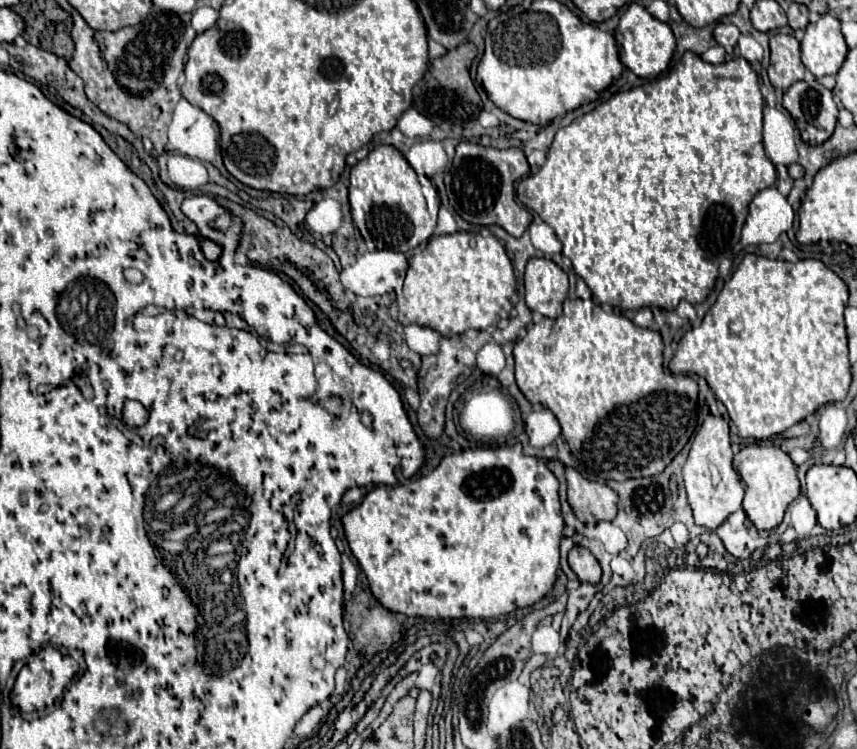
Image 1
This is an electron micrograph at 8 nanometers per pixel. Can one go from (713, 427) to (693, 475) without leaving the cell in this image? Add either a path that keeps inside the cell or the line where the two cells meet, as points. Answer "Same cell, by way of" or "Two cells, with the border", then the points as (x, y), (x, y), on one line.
Same cell, by way of (698, 451)

